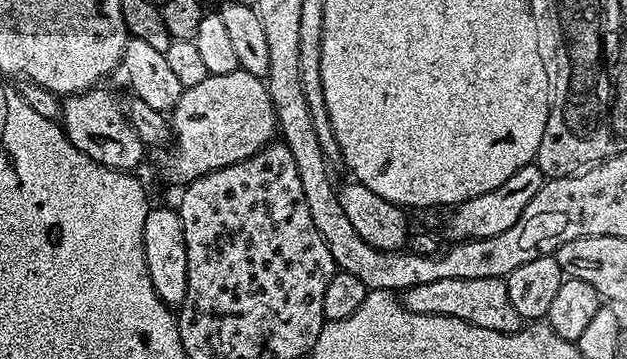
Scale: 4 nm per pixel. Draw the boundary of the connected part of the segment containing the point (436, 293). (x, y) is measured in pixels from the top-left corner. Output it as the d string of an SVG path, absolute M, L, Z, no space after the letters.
M474 277L473 279L430 281L430 285L418 285L403 292L402 302L406 309L414 313L458 317L470 325L478 325L482 329L494 329L503 335L518 331L522 326L521 317L518 310L514 309L513 302L510 301L504 279Z

